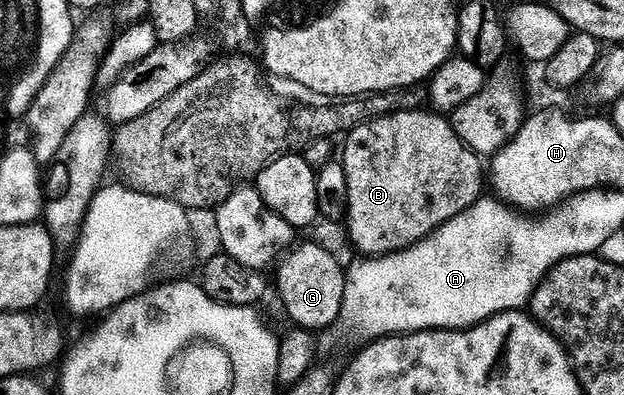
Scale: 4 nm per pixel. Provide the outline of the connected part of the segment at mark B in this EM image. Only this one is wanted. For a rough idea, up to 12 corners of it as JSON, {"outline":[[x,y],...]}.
{"outline":[[448,117],[348,131],[347,231],[398,254],[482,197]]}

